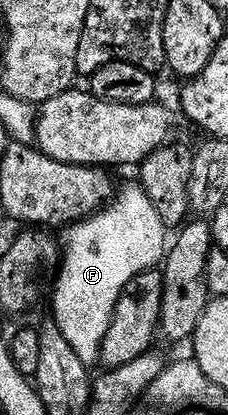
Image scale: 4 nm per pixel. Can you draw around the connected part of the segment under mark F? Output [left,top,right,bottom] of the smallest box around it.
[53,188,167,366]

